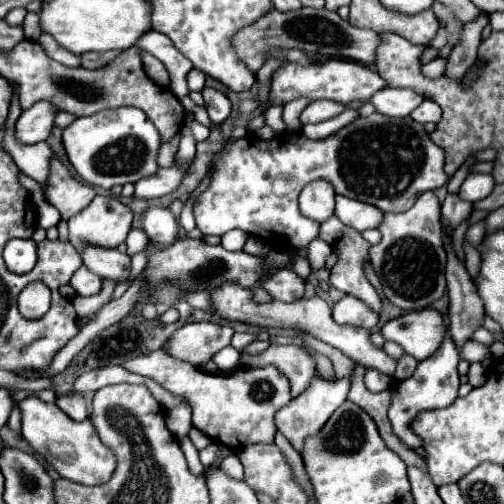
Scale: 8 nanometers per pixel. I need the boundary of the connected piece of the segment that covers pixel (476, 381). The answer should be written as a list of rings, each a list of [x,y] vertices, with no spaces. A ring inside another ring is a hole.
[[[472,363],[468,371],[468,383],[472,387],[480,387],[486,381],[486,369],[480,363]]]

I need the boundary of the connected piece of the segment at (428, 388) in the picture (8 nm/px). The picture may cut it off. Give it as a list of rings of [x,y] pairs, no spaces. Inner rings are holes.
[[[446,329],[446,335],[444,335],[444,341],[440,345],[440,349],[420,361],[418,369],[414,371],[412,377],[404,379],[404,381],[398,381],[394,387],[392,387],[392,405],[390,405],[390,411],[388,411],[388,419],[392,423],[392,429],[394,433],[400,437],[400,441],[404,441],[404,445],[408,445],[410,449],[418,449],[422,445],[422,441],[408,429],[410,421],[420,413],[420,411],[426,411],[426,409],[438,409],[438,407],[448,407],[450,403],[454,403],[454,399],[458,397],[458,387],[460,387],[460,381],[458,381],[458,349],[452,341],[452,335],[450,335],[450,329]]]

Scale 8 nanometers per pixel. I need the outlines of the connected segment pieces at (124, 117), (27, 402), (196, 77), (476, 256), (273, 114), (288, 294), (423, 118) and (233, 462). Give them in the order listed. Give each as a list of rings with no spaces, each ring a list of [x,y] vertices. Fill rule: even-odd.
[[[136,107],[104,109],[90,117],[80,117],[64,129],[62,141],[78,177],[104,189],[136,183],[156,173],[158,149],[162,143],[158,129],[152,125],[148,115]]]
[[[36,395],[22,399],[18,409],[22,415],[22,437],[58,471],[60,477],[82,485],[100,485],[110,479],[116,469],[116,459],[112,451],[100,443],[98,433],[88,419],[82,423],[72,421],[56,403],[46,403]]]
[[[192,69],[192,71],[186,75],[188,89],[192,89],[192,91],[202,91],[202,87],[204,87],[204,79],[206,79],[204,73],[200,73],[198,69]]]
[[[464,243],[464,253],[466,253],[466,269],[468,269],[468,273],[470,273],[472,281],[474,281],[478,269],[480,269],[480,251],[470,247],[468,243]]]
[[[272,105],[272,107],[266,107],[264,109],[264,121],[276,133],[284,133],[286,131],[286,127],[282,123],[282,107],[278,107],[278,105]]]
[[[280,269],[274,273],[272,279],[268,279],[264,283],[264,289],[274,299],[290,303],[304,295],[304,285],[306,285],[306,281],[300,275],[296,275],[292,269]]]
[[[424,99],[422,101],[422,105],[420,107],[416,107],[414,111],[412,111],[412,115],[410,115],[414,121],[418,121],[418,123],[428,123],[428,121],[432,121],[432,123],[438,123],[440,121],[440,117],[442,117],[442,109],[440,109],[440,105],[436,105],[434,101],[430,101],[430,99]]]
[[[232,453],[232,455],[228,455],[224,461],[222,461],[222,465],[220,465],[220,469],[224,469],[224,473],[228,473],[228,477],[232,477],[232,479],[242,479],[244,477],[244,473],[242,473],[242,463],[238,461],[238,457]]]

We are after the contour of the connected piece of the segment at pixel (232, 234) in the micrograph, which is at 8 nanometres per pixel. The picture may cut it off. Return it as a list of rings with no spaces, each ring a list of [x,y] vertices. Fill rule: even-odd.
[[[234,229],[234,231],[228,231],[226,235],[222,235],[222,247],[224,249],[230,249],[230,251],[242,251],[244,245],[246,245],[246,233],[240,231],[240,229]]]

